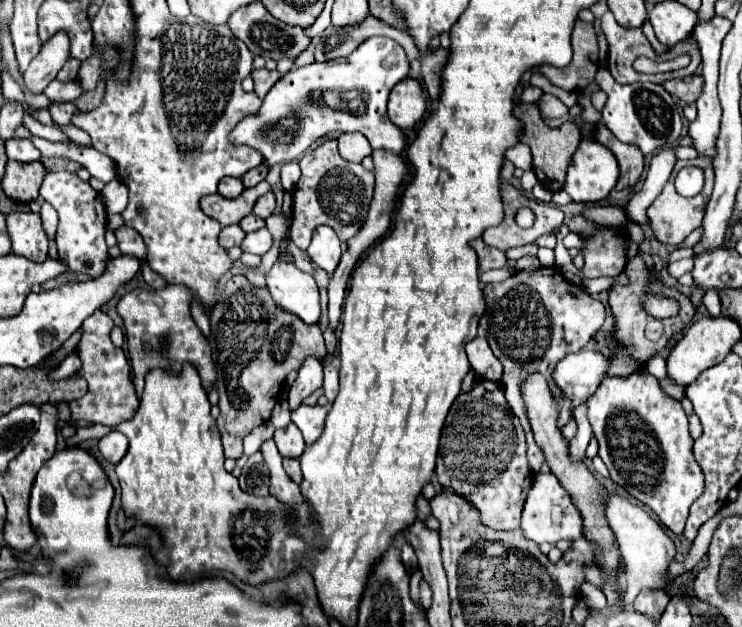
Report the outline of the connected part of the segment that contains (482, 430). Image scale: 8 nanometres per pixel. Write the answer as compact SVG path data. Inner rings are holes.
M493 380L475 382L469 392L461 392L445 420L435 474L441 486L465 496L479 512L481 522L495 530L519 528L521 510L527 498L533 472L527 464L527 444L517 416L509 410L503 386Z

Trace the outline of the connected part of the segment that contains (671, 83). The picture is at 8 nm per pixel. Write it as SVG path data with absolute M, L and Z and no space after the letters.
M685 76L681 80L667 80L663 84L665 90L669 90L671 94L675 94L677 98L693 104L697 100L697 96L701 94L701 86L703 86L703 78L701 76Z

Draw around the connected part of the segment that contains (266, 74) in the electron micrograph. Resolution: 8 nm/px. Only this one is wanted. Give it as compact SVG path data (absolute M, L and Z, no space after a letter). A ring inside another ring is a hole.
M261 68L261 70L253 70L253 80L255 80L255 92L257 92L257 96L261 96L261 98L265 98L265 94L273 88L273 84L281 78L281 74L277 72L277 70L265 70L265 68Z

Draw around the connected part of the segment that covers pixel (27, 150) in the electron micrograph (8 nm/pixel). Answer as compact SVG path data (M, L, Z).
M13 138L5 142L5 149L8 159L27 163L37 161L41 158L41 153L34 144L27 139Z

